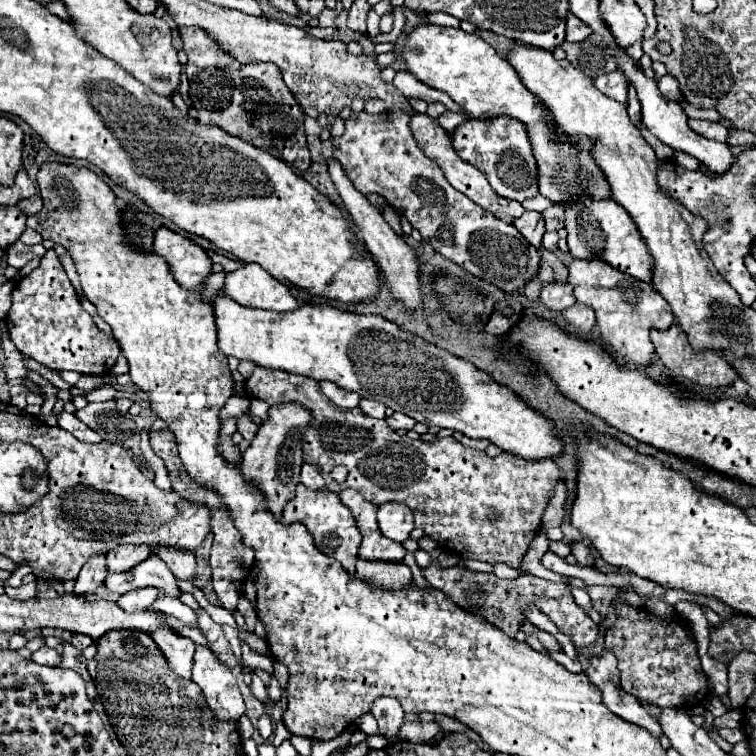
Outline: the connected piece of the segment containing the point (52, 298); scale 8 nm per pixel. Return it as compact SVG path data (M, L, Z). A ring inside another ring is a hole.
M53 248L45 252L39 268L15 284L11 298L13 304L7 314L7 328L21 354L57 372L73 370L79 374L105 376L113 370L119 356L119 344L103 334L85 312Z

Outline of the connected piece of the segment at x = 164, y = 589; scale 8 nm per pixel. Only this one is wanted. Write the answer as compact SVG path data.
M151 554L147 560L137 564L137 568L133 568L133 572L123 572L121 576L107 576L105 586L119 594L151 586L151 588L157 588L165 596L171 596L171 598L181 596L177 578L173 576L173 572L169 572L165 562L155 554Z

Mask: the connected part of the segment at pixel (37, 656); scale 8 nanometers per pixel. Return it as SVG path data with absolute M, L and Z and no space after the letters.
M49 646L37 650L31 658L33 658L37 664L47 664L47 666L59 666L59 664L61 664L61 656L59 656L53 648L49 648Z

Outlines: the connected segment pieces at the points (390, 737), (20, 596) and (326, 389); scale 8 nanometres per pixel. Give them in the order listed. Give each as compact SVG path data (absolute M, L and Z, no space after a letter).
M381 698L381 700L373 702L371 714L379 722L381 736L387 742L395 742L397 740L397 734L399 734L399 728L403 724L403 710L397 704L397 700L393 700L393 698Z
M31 582L31 584L21 584L17 588L11 588L7 586L7 596L9 598L17 598L17 600L29 600L29 598L35 598L37 596L37 582Z
M327 380L319 382L319 386L321 386L321 392L323 392L331 402L335 402L335 404L341 406L341 408L353 408L353 406L357 406L359 400L361 400L357 394L353 394L353 392L349 392L349 390L343 390L343 388L339 388L337 384L327 382Z

